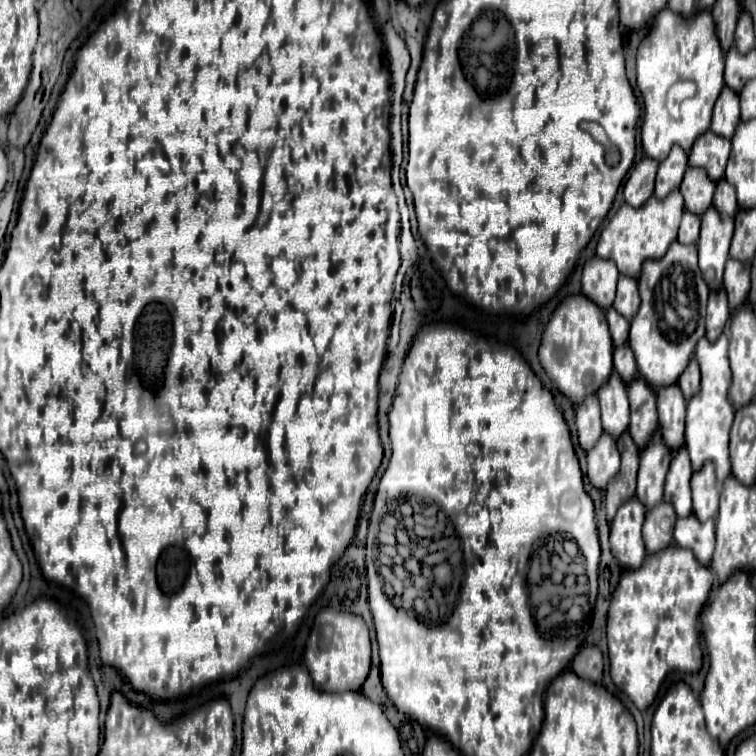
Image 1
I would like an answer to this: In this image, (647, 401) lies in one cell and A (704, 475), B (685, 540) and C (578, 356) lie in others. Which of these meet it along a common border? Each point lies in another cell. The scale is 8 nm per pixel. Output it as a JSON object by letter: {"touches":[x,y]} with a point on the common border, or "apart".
{"A":"apart","B":"apart","C":"apart"}

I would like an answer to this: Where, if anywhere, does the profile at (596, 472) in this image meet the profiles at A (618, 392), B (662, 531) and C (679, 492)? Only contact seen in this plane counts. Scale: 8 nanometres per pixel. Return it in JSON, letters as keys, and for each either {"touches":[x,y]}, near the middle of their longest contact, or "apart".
{"A":{"touches":[610,436]},"B":"apart","C":"apart"}

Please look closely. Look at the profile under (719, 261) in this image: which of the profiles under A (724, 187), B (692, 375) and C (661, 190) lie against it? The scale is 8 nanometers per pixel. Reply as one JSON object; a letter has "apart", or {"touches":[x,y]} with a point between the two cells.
{"A":{"touches":[720,213]},"B":"apart","C":"apart"}

